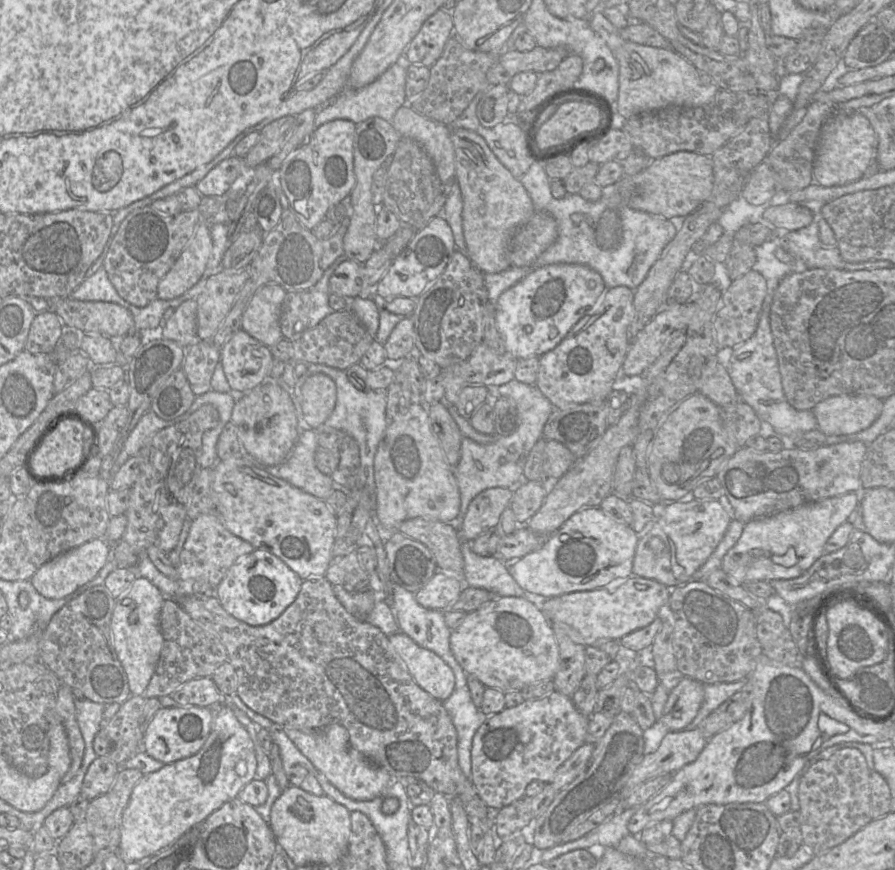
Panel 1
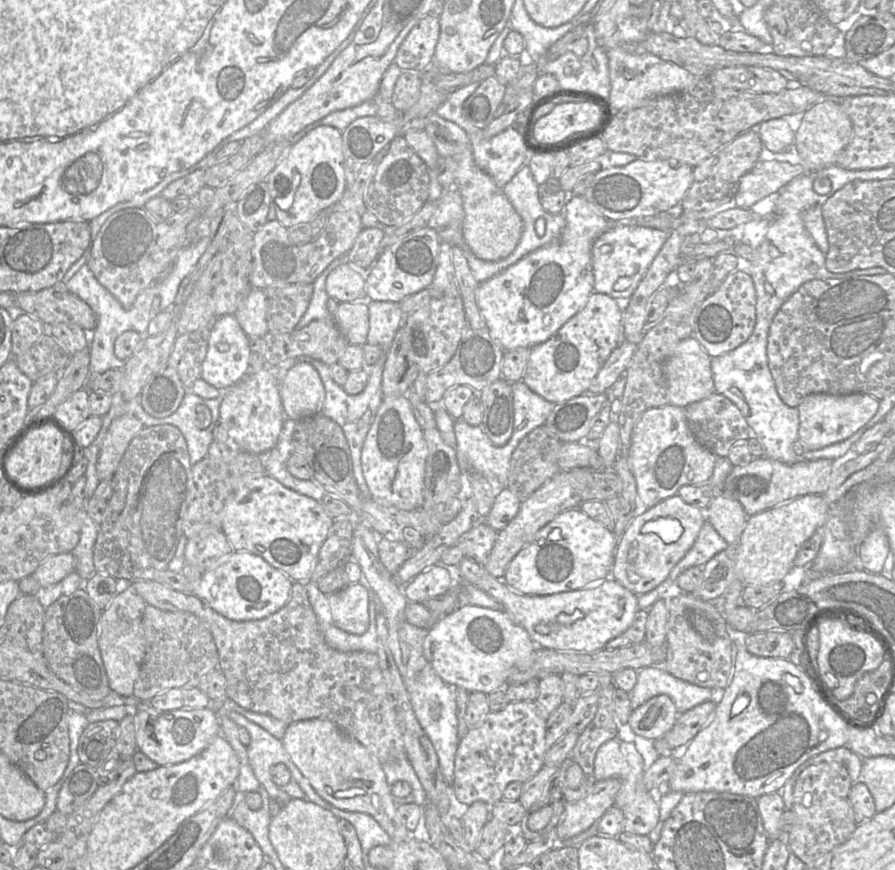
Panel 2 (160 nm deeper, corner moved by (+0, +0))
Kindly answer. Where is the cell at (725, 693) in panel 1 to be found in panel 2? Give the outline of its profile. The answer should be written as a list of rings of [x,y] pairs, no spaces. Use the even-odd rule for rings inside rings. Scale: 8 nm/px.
[[[659,666],[638,670],[636,685],[627,693],[632,709],[641,706],[655,696],[667,695],[680,714],[709,701],[712,689],[678,679]]]

